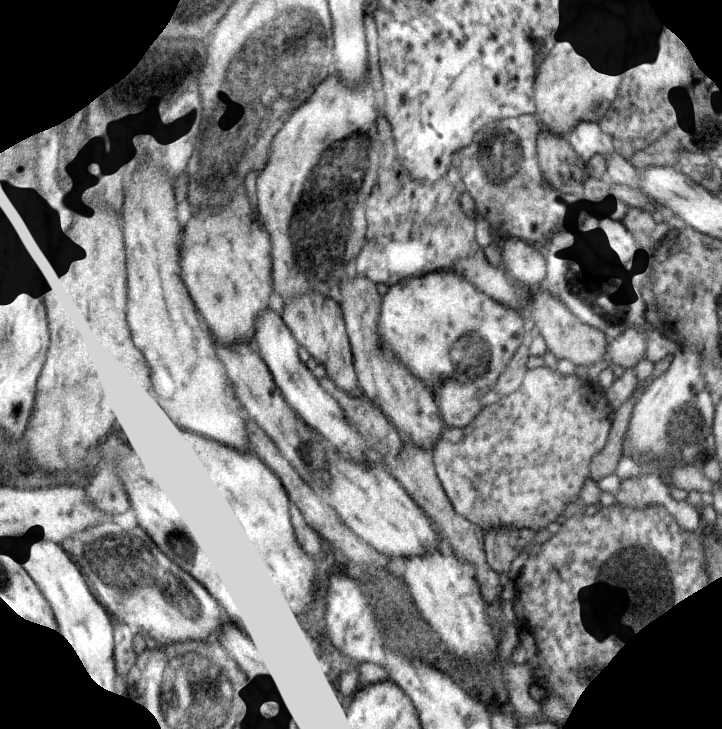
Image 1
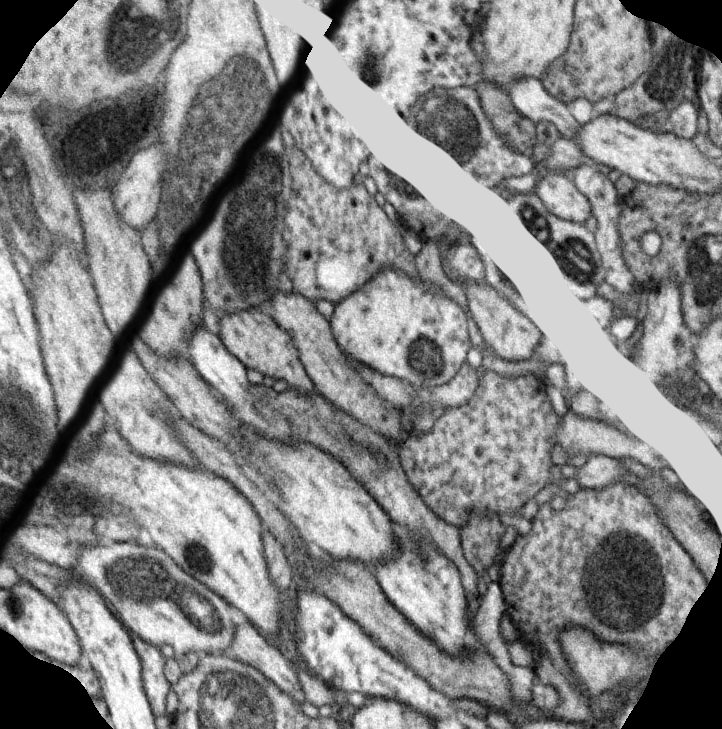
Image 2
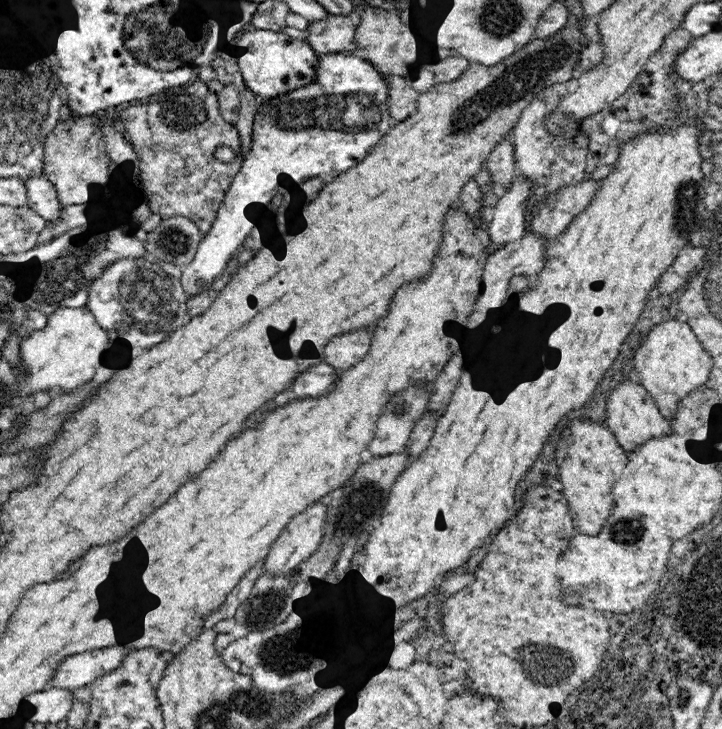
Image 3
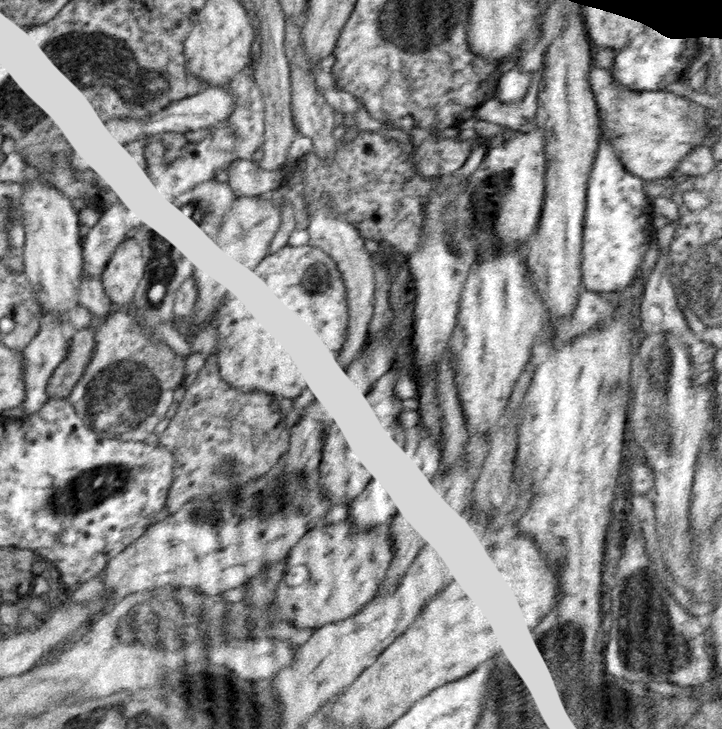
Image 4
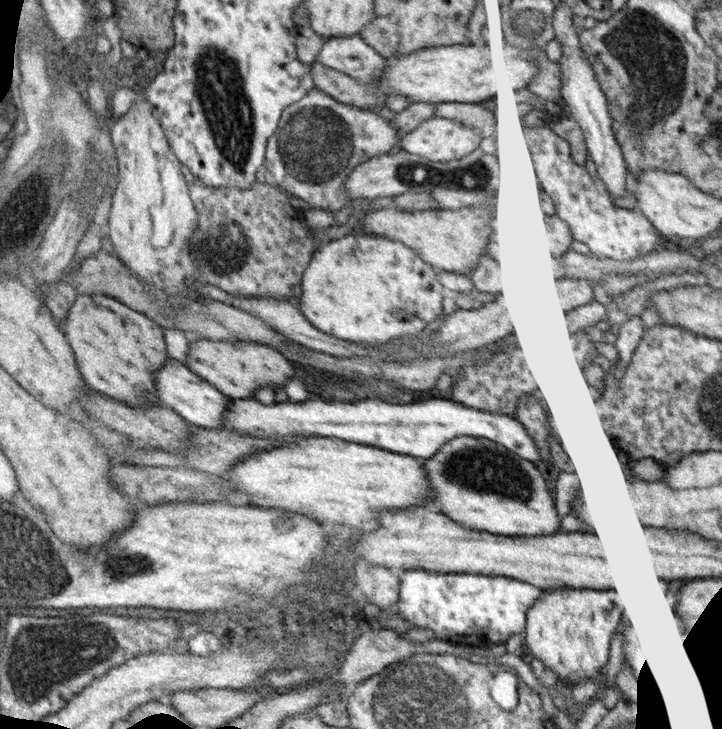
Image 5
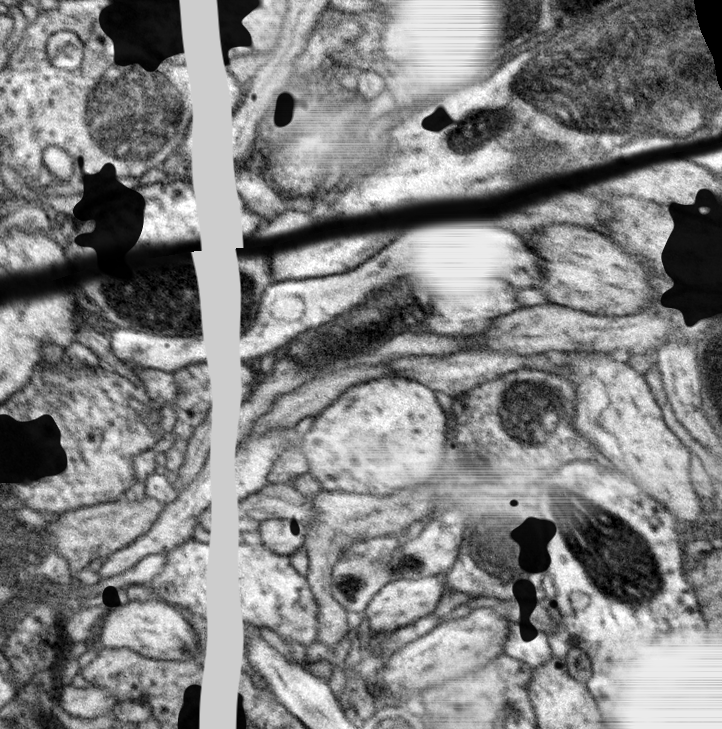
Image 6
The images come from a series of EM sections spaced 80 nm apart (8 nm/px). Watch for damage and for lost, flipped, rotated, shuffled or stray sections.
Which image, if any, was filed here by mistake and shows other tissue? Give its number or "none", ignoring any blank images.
3

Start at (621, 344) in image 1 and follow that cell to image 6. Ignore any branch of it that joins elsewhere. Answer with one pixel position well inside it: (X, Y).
(281, 537)

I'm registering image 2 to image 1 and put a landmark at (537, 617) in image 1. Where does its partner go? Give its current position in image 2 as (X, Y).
(529, 618)

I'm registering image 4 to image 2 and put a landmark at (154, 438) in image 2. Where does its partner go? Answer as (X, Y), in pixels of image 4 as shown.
(523, 475)

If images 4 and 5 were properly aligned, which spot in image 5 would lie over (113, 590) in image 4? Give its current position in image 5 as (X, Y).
(129, 132)

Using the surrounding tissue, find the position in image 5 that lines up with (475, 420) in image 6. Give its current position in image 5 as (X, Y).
(272, 264)

